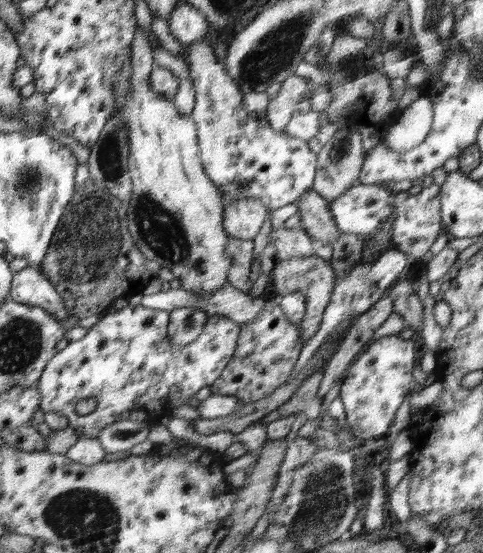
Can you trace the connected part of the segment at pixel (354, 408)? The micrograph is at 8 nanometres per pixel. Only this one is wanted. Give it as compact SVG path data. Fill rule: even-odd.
M383 336L372 342L362 355L353 362L343 378L340 398L346 410L346 422L354 437L365 440L368 436L384 435L390 422L394 420L396 410L404 402L412 382L412 370L416 362L414 338L400 340L400 336Z

